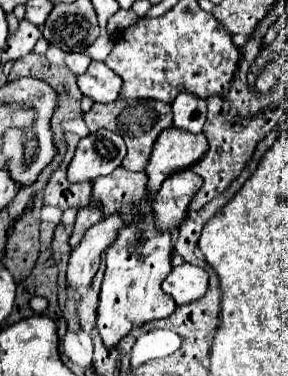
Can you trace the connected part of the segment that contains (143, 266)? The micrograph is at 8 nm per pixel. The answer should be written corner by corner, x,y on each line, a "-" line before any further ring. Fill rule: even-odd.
117,167
113,173
99,177
93,183
91,201
101,203
103,215
121,211
127,223
127,227
119,231
115,243
107,249
107,269
99,293
97,329
107,349
117,347
117,343
135,327
165,319
177,307
173,297
161,289
163,277
171,271
171,233
159,233
155,229
145,183
145,173
133,173
123,167

